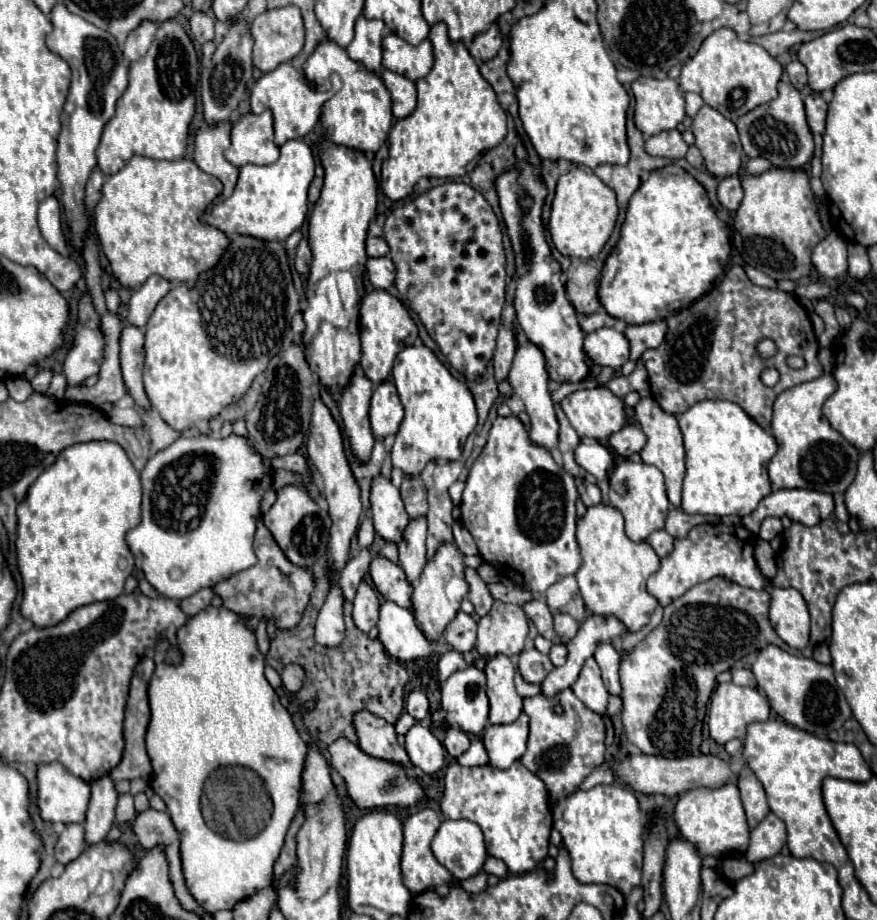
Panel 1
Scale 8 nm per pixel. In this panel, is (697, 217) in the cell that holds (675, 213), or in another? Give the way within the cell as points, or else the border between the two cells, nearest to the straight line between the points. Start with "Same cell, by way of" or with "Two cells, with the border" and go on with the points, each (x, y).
Same cell, by way of (685, 224)

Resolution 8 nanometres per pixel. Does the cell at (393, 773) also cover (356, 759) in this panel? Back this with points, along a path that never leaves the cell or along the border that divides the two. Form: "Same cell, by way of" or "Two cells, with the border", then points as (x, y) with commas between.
Same cell, by way of (375, 766)

